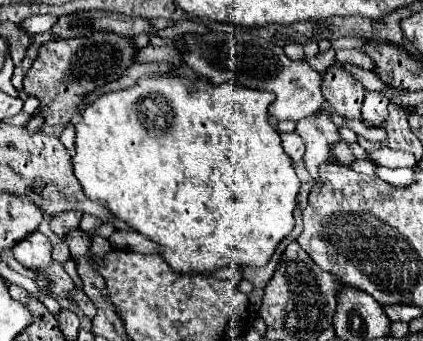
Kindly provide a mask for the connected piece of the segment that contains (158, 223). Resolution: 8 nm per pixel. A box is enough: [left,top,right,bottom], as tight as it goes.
[72,75,300,273]

